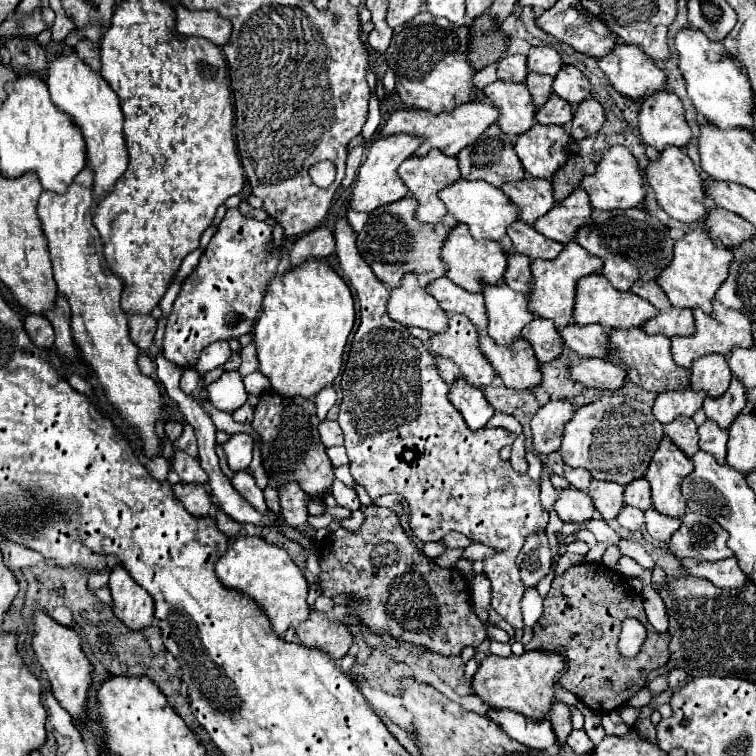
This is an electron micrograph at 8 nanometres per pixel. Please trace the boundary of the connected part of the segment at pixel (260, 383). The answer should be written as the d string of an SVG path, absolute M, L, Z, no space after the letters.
M252 372L252 374L244 376L242 380L244 380L244 386L246 386L246 392L254 394L254 396L262 396L270 388L268 378L262 376L260 372Z

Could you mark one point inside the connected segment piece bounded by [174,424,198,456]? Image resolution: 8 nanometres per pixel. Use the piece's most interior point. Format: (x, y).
(187, 441)

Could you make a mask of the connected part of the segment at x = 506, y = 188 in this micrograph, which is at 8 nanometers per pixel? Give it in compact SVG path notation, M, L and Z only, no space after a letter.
M524 178L512 184L504 184L500 190L508 196L508 200L512 200L512 204L516 204L516 210L520 212L518 218L530 226L554 204L550 180Z

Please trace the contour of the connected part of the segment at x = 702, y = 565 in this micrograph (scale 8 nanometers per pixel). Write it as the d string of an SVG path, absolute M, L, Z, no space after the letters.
M726 558L718 562L702 562L702 560L682 560L682 564L688 568L692 576L704 578L718 588L742 588L746 584L752 584L752 580L746 578L746 574L740 570L738 560Z

